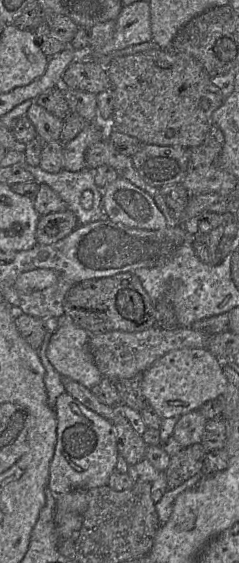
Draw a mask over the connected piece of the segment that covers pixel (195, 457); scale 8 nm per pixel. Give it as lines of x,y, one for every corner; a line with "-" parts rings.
201,443
183,448
171,457
164,479
168,490
172,490
194,475
202,472
207,452

